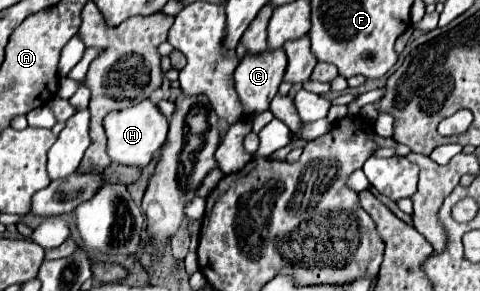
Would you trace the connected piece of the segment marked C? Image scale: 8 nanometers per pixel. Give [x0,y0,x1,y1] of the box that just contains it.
[235,48,287,118]

